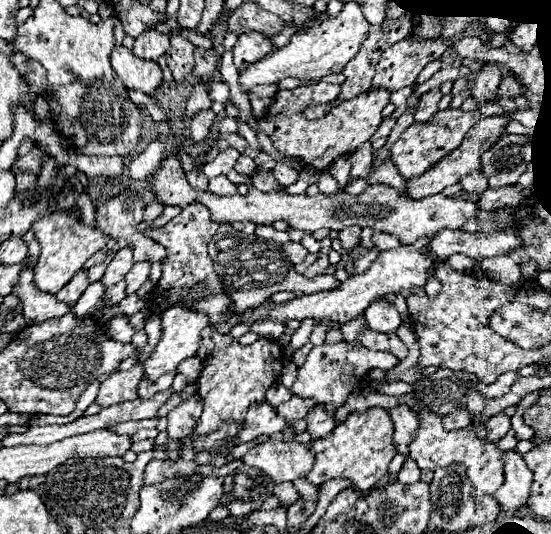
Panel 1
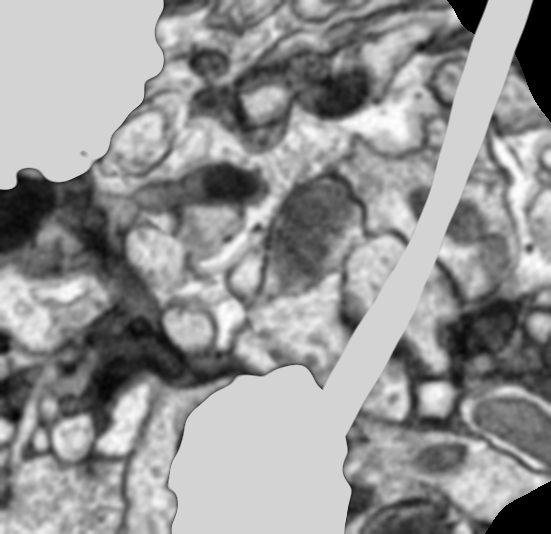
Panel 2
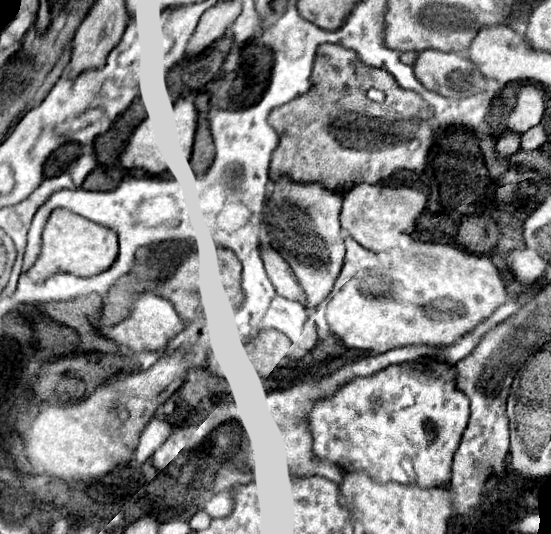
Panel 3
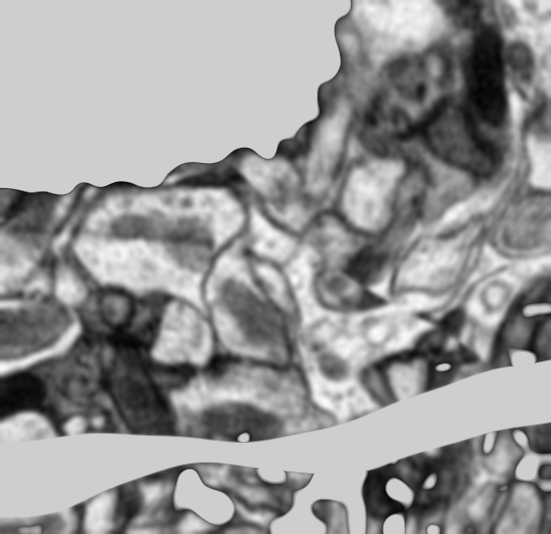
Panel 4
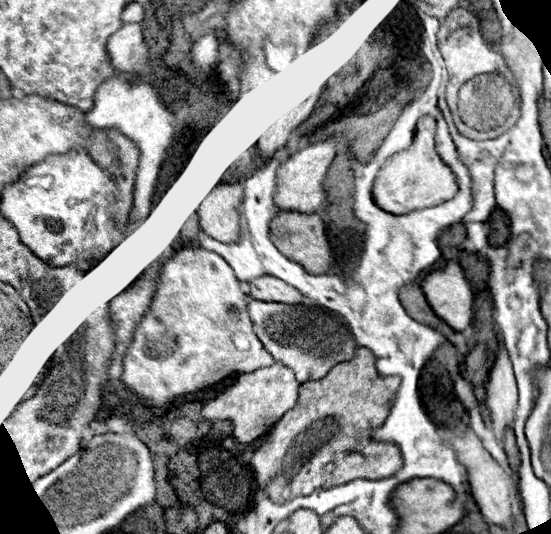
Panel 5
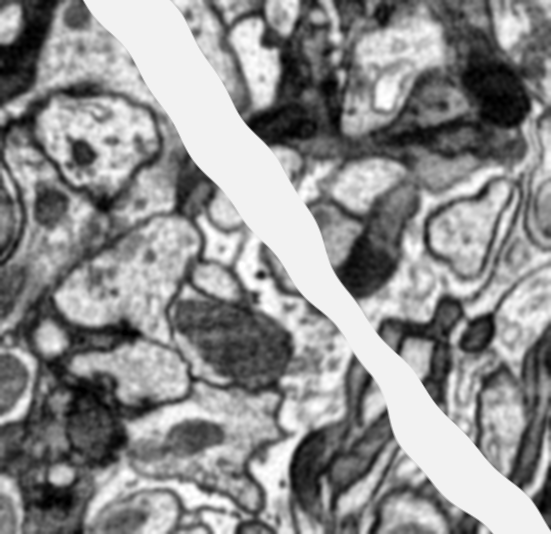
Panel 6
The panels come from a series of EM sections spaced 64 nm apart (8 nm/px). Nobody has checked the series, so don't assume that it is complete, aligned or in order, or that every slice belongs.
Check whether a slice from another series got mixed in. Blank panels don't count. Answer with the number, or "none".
1

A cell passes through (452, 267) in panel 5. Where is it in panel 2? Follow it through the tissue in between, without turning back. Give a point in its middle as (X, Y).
(267, 103)

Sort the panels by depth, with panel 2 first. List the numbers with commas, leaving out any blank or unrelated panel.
2, 6, 5, 3, 4

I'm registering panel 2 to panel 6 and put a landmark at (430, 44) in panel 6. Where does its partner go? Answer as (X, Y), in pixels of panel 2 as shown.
(6, 279)

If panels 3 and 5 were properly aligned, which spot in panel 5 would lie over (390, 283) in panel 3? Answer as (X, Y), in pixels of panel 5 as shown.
(223, 328)

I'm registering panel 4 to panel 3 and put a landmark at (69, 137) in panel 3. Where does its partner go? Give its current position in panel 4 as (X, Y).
(469, 362)

